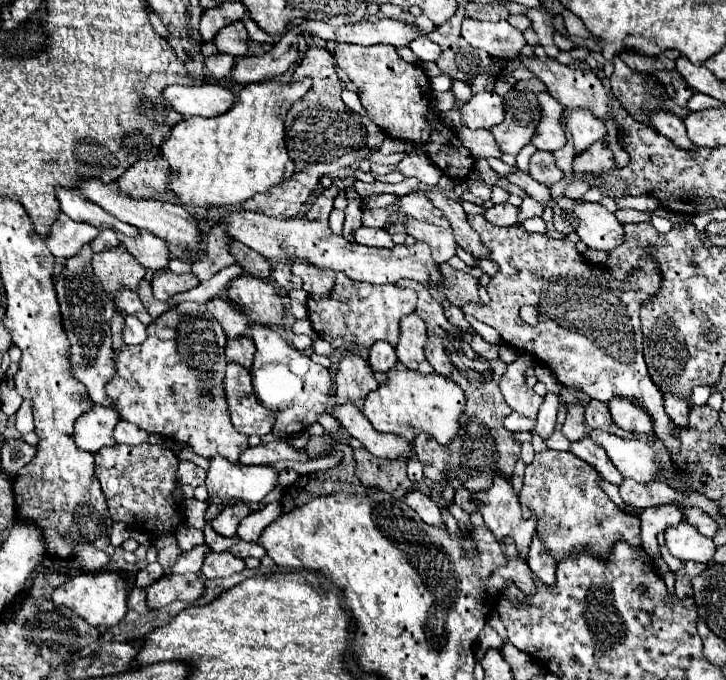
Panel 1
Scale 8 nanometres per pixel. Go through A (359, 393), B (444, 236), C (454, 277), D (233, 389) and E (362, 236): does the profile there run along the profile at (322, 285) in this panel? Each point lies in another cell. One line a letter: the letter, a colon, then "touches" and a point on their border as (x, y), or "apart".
A: apart
B: apart
C: apart
D: apart
E: apart

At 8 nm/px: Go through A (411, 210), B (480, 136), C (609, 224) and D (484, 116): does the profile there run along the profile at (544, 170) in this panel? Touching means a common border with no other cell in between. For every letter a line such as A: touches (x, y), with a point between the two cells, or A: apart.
A: apart
B: apart
C: apart
D: apart

